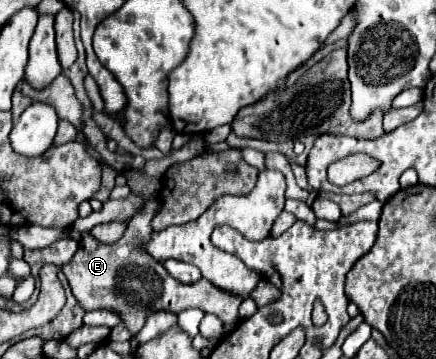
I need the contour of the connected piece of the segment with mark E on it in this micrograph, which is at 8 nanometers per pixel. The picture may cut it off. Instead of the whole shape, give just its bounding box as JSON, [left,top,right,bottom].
[63,200,243,334]

